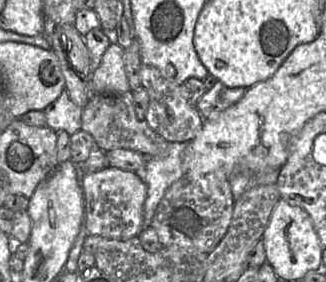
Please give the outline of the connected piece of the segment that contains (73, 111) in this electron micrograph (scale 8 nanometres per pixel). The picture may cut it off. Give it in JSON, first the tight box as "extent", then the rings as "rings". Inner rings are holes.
{"extent":[44,89,83,135],"rings":[[[66,89],[44,109],[44,113],[47,127],[56,132],[66,131],[73,135],[81,130],[83,108],[71,100]]]}

